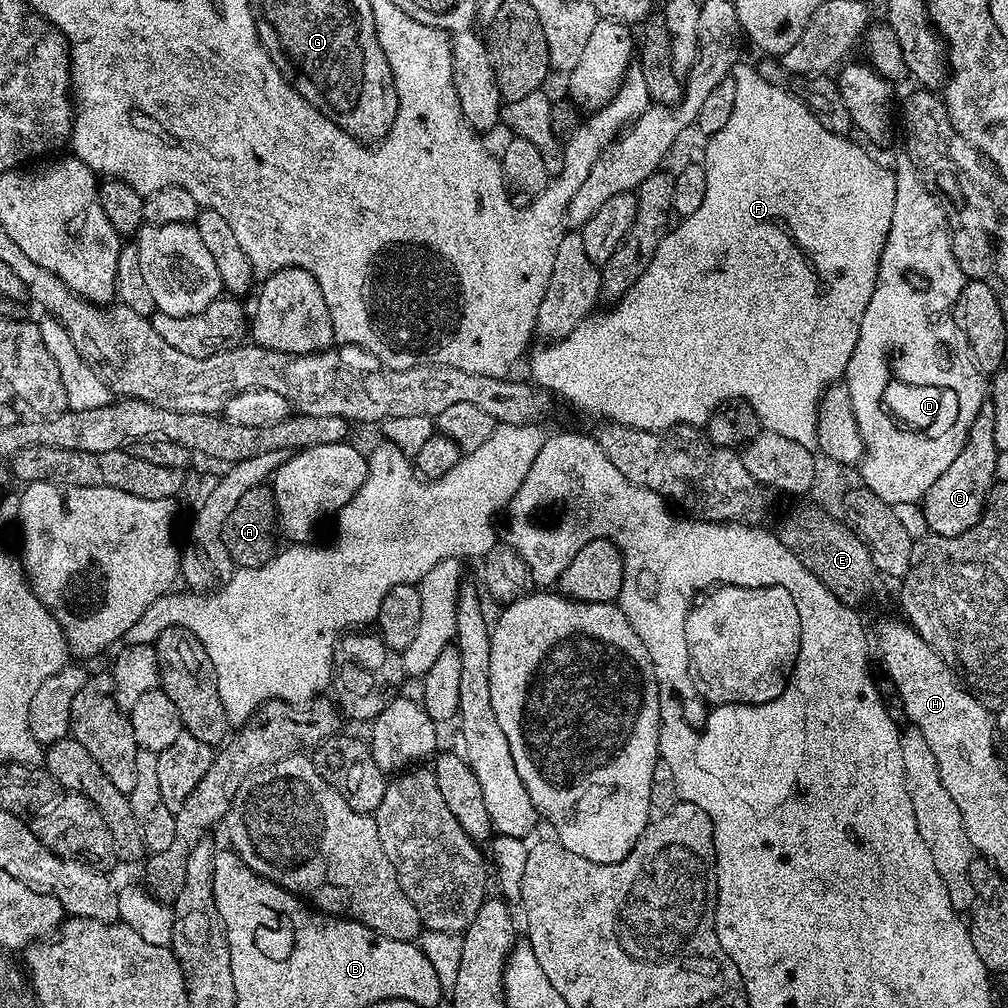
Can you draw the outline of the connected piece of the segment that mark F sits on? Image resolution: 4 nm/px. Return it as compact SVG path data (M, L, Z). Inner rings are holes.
M737 63L736 67L732 69L731 76L736 79L734 110L731 112L726 126L722 126L722 130L718 130L718 134L709 136L706 140L708 145L705 146L704 157L702 157L704 173L706 174L706 198L702 198L702 206L698 206L698 210L694 210L694 214L683 217L679 221L680 225L677 223L675 227L664 235L662 242L658 246L658 250L654 250L654 258L650 258L650 266L646 266L646 270L638 278L638 282L634 282L634 286L630 286L624 292L623 296L611 305L612 312L604 312L601 316L599 314L587 316L566 338L549 343L547 346L544 346L548 348L540 348L536 353L534 353L535 351L531 353L531 356L533 356L532 376L530 376L530 380L537 388L543 388L545 393L551 394L553 397L555 397L554 395L561 396L566 403L573 404L578 411L585 412L588 416L605 416L603 418L605 421L614 424L625 424L628 428L636 428L640 432L664 432L677 426L704 426L707 425L708 417L721 404L729 400L745 400L754 409L758 419L760 419L761 429L773 432L774 434L782 434L782 438L790 438L790 442L798 442L798 446L815 449L816 423L818 422L820 399L829 384L839 381L847 373L848 363L854 354L854 346L858 346L860 327L862 326L862 314L866 314L866 306L870 306L870 294L874 294L874 286L878 278L880 255L884 249L886 238L890 234L890 222L894 218L896 178L891 167L883 168L870 153L863 152L854 141L848 140L852 138L844 134L837 134L826 130L826 126L822 126L822 122L818 122L818 118L814 118L814 114L808 107L798 97L793 96L787 87L766 82L766 78L762 78L762 74L758 74L751 63L749 65L744 63Z

